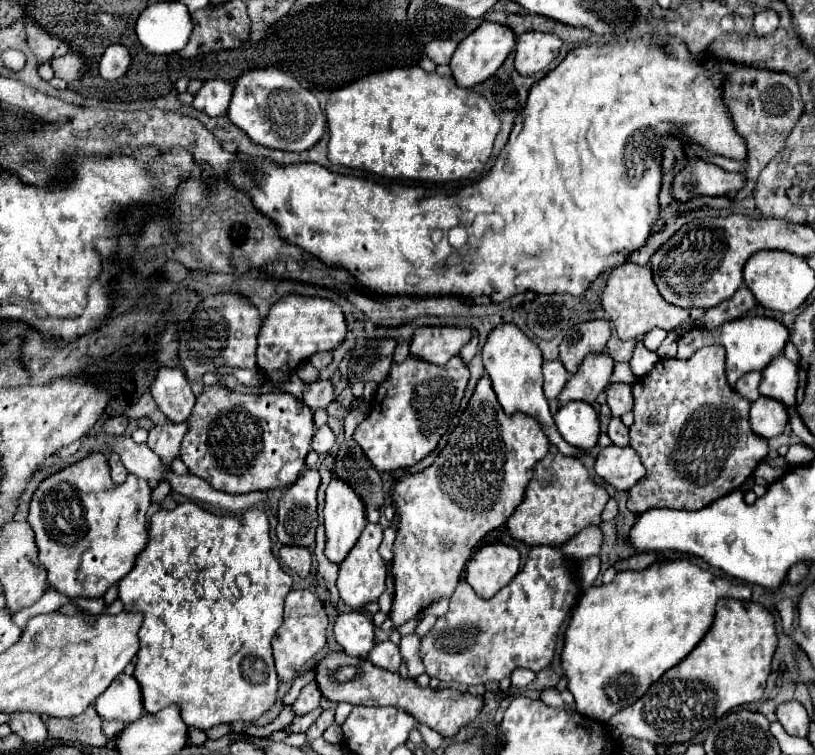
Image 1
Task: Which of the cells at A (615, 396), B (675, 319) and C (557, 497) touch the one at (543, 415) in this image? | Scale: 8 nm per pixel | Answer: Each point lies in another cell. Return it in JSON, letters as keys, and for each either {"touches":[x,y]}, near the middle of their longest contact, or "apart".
{"A":"apart","B":"apart","C":{"touches":[567,455]}}

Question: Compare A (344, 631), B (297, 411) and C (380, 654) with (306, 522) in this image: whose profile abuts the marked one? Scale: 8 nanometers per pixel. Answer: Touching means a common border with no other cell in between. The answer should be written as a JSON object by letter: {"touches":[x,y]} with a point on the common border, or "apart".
{"A":"apart","B":{"touches":[297,478]},"C":"apart"}

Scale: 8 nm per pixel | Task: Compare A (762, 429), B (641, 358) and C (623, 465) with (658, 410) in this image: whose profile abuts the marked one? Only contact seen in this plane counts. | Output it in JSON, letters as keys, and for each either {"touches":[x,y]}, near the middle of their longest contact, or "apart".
{"A":{"touches":[751,425]},"B":{"touches":[650,370]},"C":{"touches":[641,462]}}

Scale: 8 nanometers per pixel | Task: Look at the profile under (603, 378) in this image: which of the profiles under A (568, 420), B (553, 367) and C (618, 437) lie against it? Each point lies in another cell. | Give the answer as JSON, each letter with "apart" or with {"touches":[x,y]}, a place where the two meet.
{"A":{"touches":[575,400]},"B":{"touches":[563,388]},"C":"apart"}

